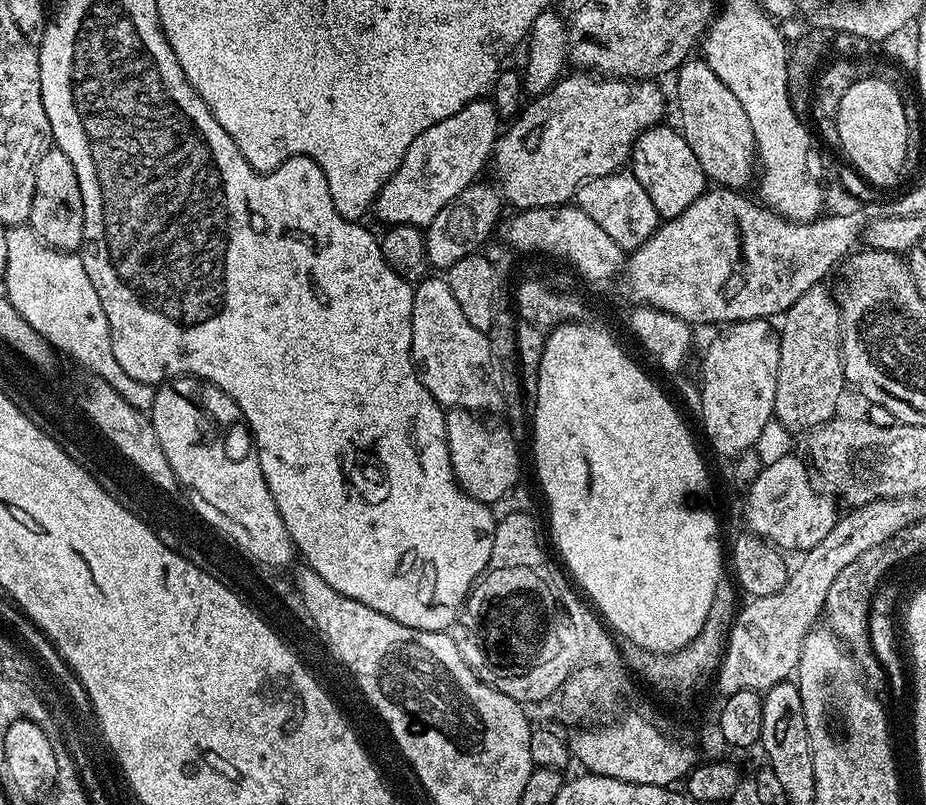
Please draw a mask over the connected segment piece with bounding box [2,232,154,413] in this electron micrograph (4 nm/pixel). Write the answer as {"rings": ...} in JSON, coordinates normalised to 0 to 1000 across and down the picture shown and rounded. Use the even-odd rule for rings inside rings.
{"rings":[[[38,288],[32,293],[22,293],[22,298],[13,298],[13,338],[6,338],[2,345],[8,370],[30,402],[45,410],[48,417],[59,430],[76,435],[79,443],[89,446],[96,463],[100,468],[109,467],[122,482],[120,486],[125,492],[136,494],[140,504],[159,513],[164,504],[165,478],[140,470],[140,465],[136,465],[136,460],[127,455],[127,445],[123,445],[123,430],[119,420],[119,405],[114,400],[114,385],[110,385],[110,375],[106,375],[106,360],[102,360],[97,340],[93,340],[89,325],[82,328],[82,317],[81,312],[66,311],[49,302]]]}

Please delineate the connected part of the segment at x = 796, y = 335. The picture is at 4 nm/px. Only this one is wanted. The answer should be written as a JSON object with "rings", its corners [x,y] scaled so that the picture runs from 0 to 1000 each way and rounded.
{"rings":[[[881,355],[870,360],[844,389],[840,402],[842,443],[834,514],[837,525],[868,539],[904,516],[903,501],[914,483],[911,452],[907,447],[906,384],[904,376]]]}

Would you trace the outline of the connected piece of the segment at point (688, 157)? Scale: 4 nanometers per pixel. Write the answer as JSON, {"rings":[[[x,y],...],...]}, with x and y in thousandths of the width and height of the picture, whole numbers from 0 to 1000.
{"rings":[[[703,157],[694,160],[680,185],[681,217],[702,241],[710,265],[717,271],[730,271],[734,263],[762,237],[762,220],[749,188],[731,160]]]}

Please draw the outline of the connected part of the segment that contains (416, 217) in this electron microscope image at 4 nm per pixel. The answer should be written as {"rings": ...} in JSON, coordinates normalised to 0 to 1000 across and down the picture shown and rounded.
{"rings":[[[530,123],[510,124],[495,142],[456,161],[438,186],[428,214],[405,241],[406,268],[415,281],[448,278],[461,281],[484,252],[511,227],[523,194],[538,171],[538,145]]]}

